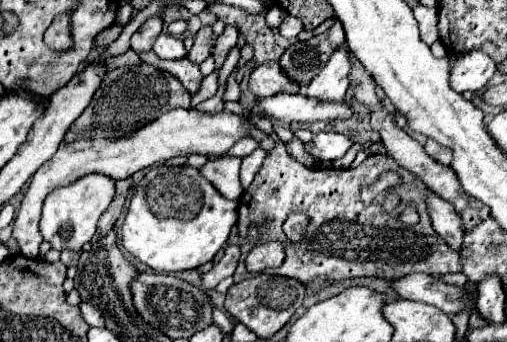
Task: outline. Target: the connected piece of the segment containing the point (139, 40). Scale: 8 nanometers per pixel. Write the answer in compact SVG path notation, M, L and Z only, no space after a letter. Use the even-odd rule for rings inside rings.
M152 16L144 20L144 24L132 34L132 50L134 52L148 52L152 50L152 42L162 32L162 20L158 16Z

